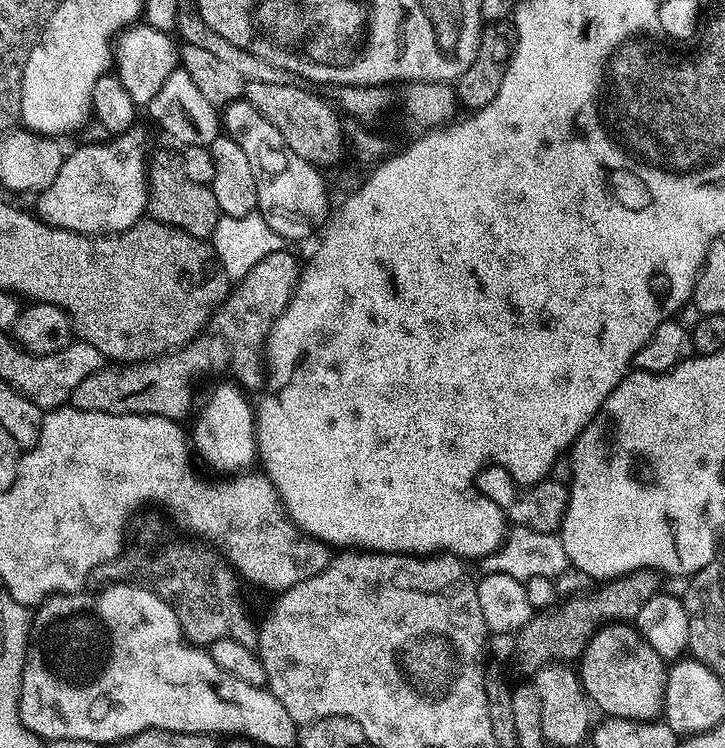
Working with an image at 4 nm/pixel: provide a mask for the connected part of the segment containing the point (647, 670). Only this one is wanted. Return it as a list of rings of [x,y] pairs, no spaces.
[[[617,622],[603,626],[592,636],[578,661],[578,677],[585,697],[604,712],[603,715],[627,720],[655,721],[663,711],[666,664],[657,652],[628,624]]]

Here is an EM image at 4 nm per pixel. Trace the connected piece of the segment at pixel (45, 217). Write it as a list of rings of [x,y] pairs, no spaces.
[[[133,126],[127,132],[121,132],[109,144],[84,144],[81,148],[76,148],[65,155],[62,162],[62,170],[58,170],[58,178],[54,178],[54,182],[50,182],[50,186],[44,192],[39,193],[40,200],[34,207],[34,212],[39,219],[43,220],[45,224],[61,228],[67,232],[78,232],[81,234],[115,234],[118,232],[125,232],[130,226],[139,224],[142,217],[145,215],[148,206],[148,181],[146,179],[146,152],[144,156],[144,132],[140,126]]]

